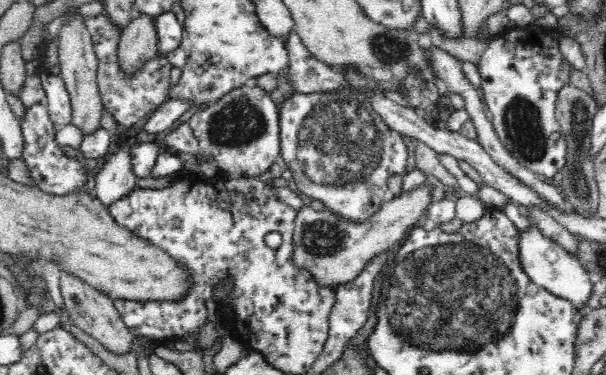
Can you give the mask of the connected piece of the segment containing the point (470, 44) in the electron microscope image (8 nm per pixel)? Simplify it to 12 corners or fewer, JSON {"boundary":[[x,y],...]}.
{"boundary":[[426,24],[432,48],[478,65],[486,39],[449,38]]}

